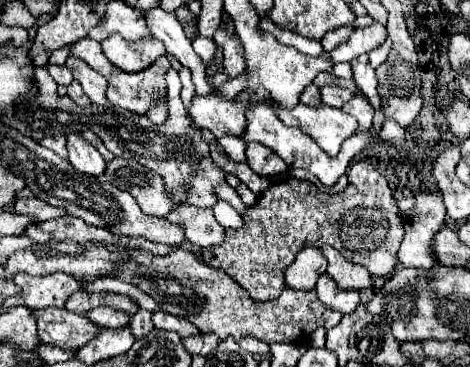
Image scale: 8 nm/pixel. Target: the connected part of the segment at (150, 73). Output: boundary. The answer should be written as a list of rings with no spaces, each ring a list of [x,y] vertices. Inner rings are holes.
[[[163,54],[153,66],[129,74],[129,72],[115,72],[109,76],[107,86],[107,100],[113,106],[121,106],[133,114],[145,114],[149,106],[165,90],[165,70],[171,68],[167,54]]]

